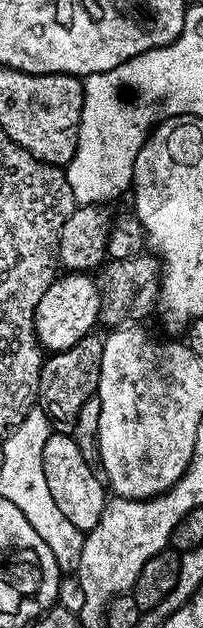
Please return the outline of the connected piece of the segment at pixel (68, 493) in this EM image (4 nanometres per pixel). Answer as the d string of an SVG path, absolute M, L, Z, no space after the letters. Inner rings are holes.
M53 431L47 438L45 449L42 450L42 468L45 470L50 495L66 518L85 534L98 526L106 503L106 488L97 469L90 467L86 458L82 458L82 450L78 450L75 439L69 433Z

